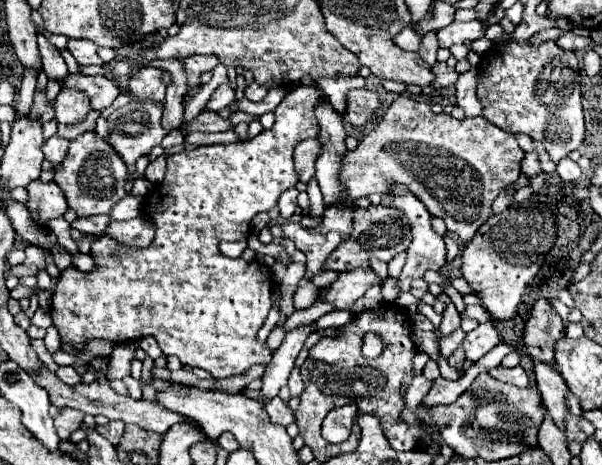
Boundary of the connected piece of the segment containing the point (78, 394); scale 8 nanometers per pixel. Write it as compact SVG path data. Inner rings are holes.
M42 366L42 370L32 370L28 372L34 382L38 386L42 386L48 396L50 396L50 402L56 406L56 408L76 408L76 410L82 410L84 414L92 414L92 416L106 416L108 420L122 420L124 424L136 424L136 426L142 426L146 430L152 430L152 432L158 432L158 434L166 434L166 430L178 422L188 421L189 418L182 416L181 414L170 412L162 406L158 406L158 402L148 402L148 400L134 400L130 396L120 396L112 390L110 382L106 378L98 378L94 384L76 384L74 388L60 382L58 376L54 372L50 372L46 366Z

